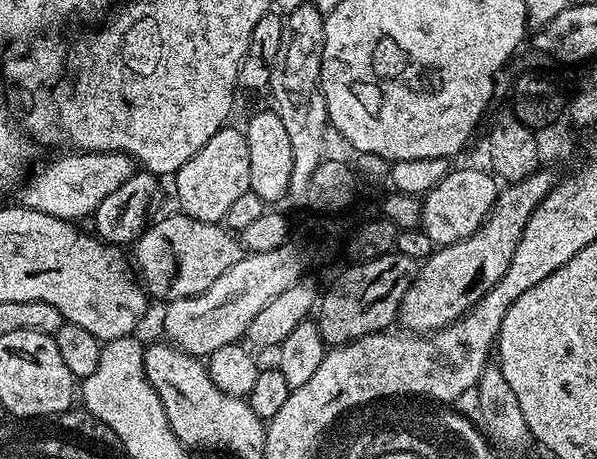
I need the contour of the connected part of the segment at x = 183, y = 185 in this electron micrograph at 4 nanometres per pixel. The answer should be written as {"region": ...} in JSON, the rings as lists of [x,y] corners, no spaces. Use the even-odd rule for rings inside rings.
{"region":[[[233,124],[221,127],[183,168],[179,168],[172,179],[173,186],[177,189],[177,202],[180,213],[188,218],[194,218],[200,222],[224,223],[227,211],[231,209],[231,203],[243,192],[249,189],[251,180],[251,159],[247,149],[244,129],[236,130]]]}

